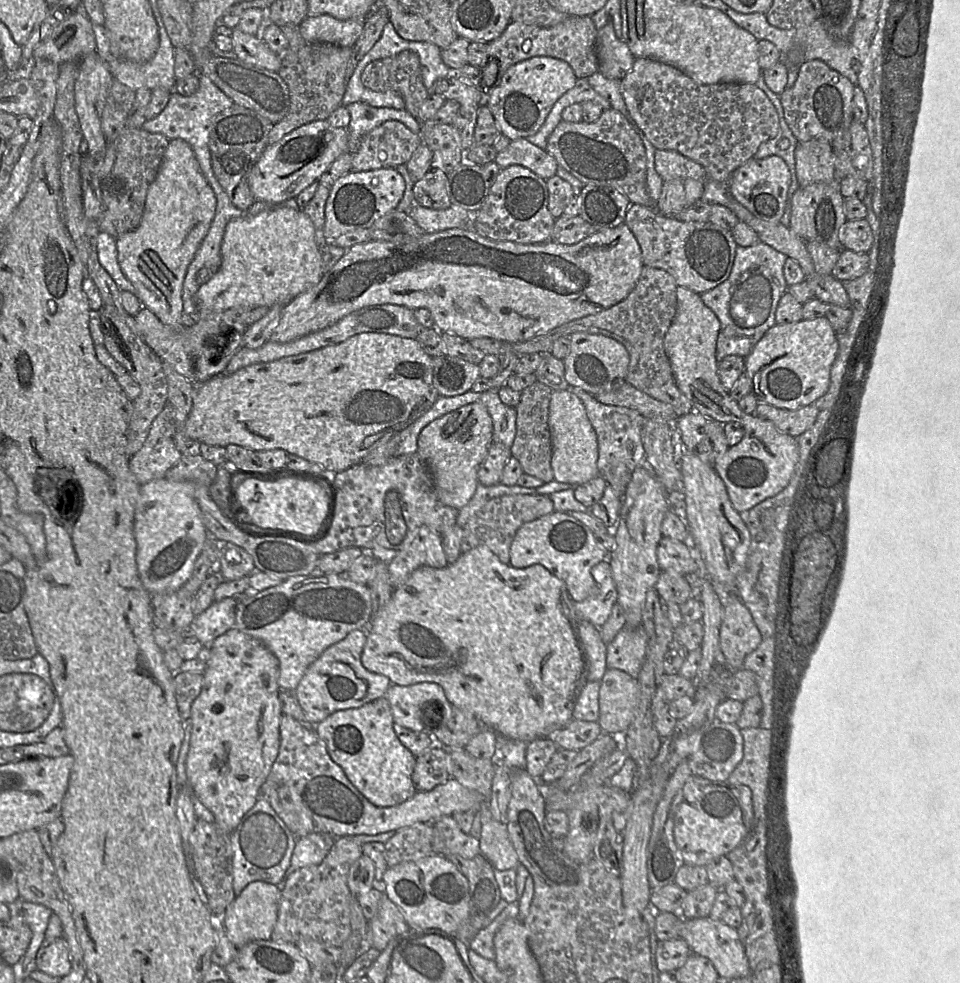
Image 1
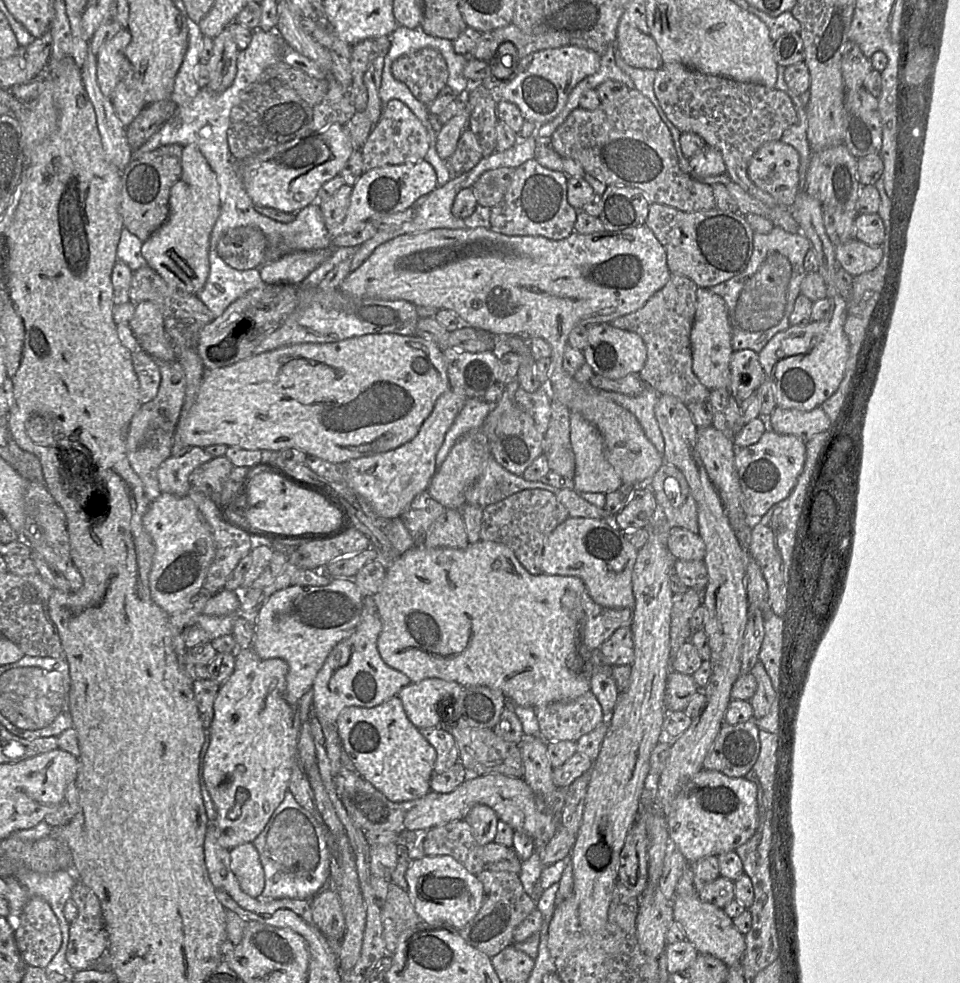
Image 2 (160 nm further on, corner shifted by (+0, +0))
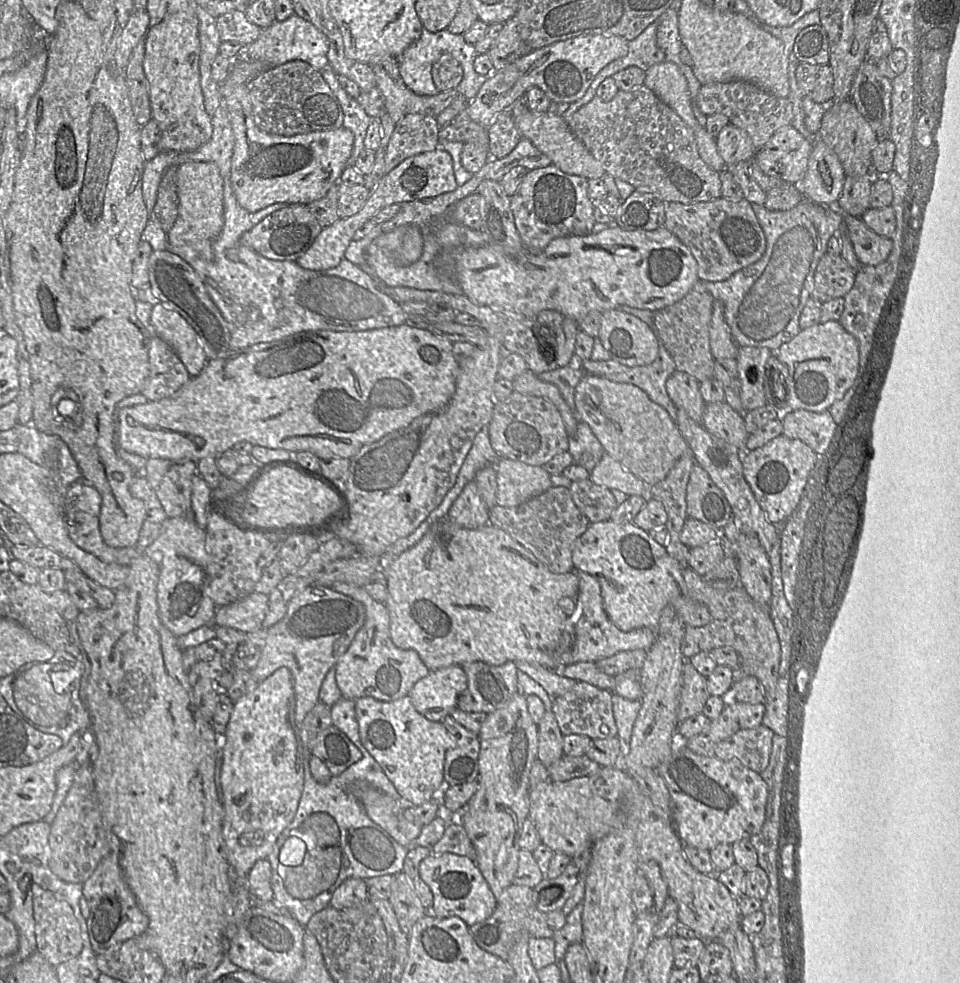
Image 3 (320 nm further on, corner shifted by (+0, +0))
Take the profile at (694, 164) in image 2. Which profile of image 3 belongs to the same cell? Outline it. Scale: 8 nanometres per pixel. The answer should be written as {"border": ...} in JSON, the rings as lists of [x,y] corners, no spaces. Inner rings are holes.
{"border":[[[728,123],[717,135],[716,145],[726,166],[749,161],[755,154],[750,136],[731,123]]]}

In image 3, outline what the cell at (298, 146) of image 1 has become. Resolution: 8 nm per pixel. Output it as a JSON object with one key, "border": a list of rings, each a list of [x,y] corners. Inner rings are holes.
{"border":[[[247,85],[222,97],[234,133],[231,185],[238,204],[254,213],[276,203],[308,205],[323,198],[340,179],[353,150],[353,133],[341,127],[290,137],[271,135],[255,124]]]}

